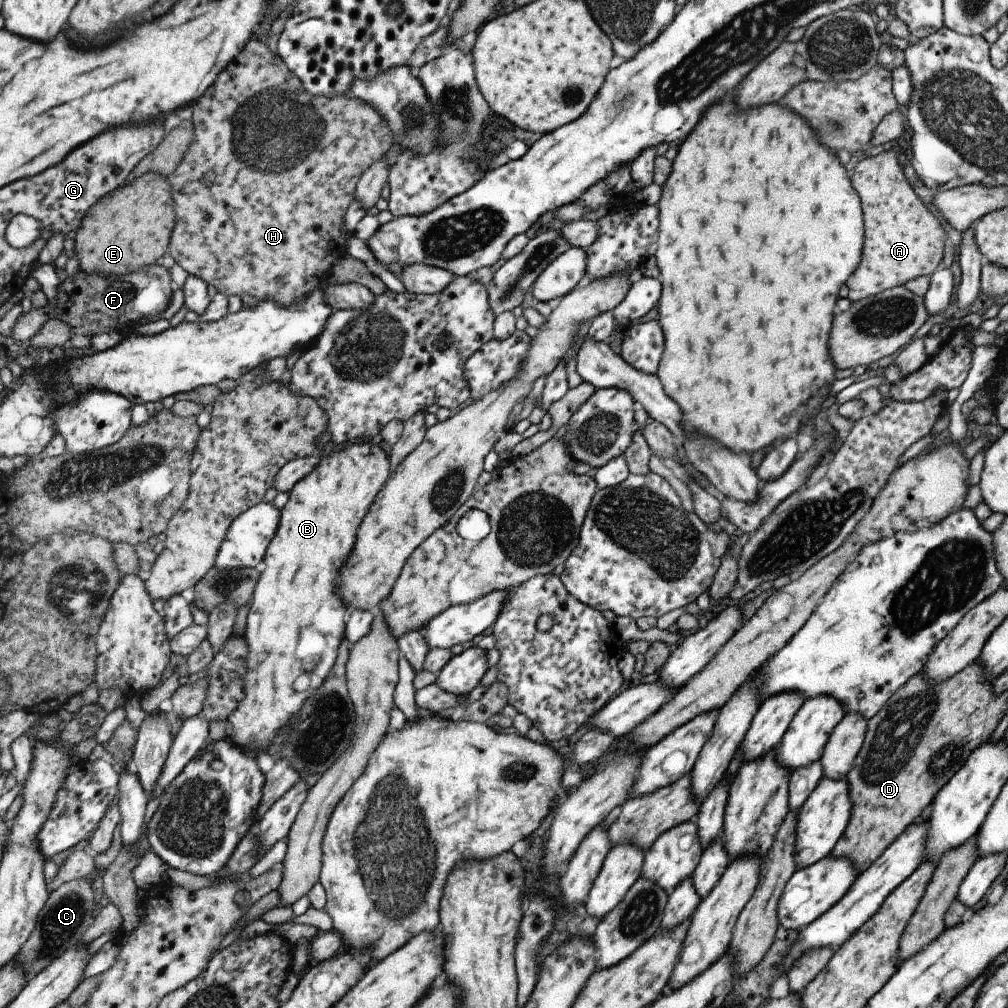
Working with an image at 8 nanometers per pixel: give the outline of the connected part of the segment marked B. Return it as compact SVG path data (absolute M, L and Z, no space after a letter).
M353 443L340 452L322 457L322 460L317 470L293 488L288 503L282 508L280 528L268 552L265 552L266 568L253 594L245 632L249 644L247 654L251 652L251 658L247 658L247 700L241 702L233 716L229 714L233 728L229 738L243 748L255 750L259 740L265 744L273 742L287 720L299 712L305 700L325 682L345 638L349 610L337 596L339 568L355 550L357 530L376 502L381 485L387 480L390 462L387 462L381 446L369 443Z

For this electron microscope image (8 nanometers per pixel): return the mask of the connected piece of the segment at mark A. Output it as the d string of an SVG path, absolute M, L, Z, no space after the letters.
M885 149L856 162L851 186L859 197L862 208L864 235L861 260L853 276L847 278L847 298L851 302L869 298L899 287L919 276L931 276L942 259L947 236L939 219L925 209L913 186L907 183L897 163L895 151Z

